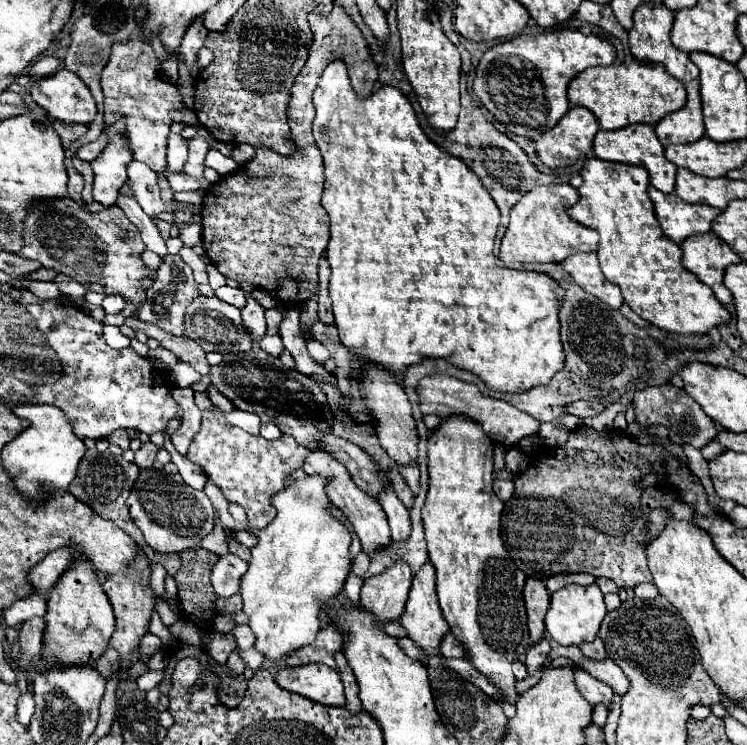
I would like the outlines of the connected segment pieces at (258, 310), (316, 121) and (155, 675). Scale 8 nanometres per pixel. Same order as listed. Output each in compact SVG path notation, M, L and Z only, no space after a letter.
M247 300L247 306L241 310L241 318L243 318L243 328L251 334L251 340L259 342L267 332L265 310L255 300Z
M341 60L331 62L323 78L313 94L315 118L313 118L313 136L323 156L325 166L325 190L321 196L321 204L329 214L329 246L327 246L327 260L331 266L331 280L329 280L329 296L333 302L333 316L335 326L339 330L339 340L351 352L351 376L361 376L367 364L375 364L385 368L395 376L405 376L411 364L421 362L423 358L443 358L457 368L469 370L477 374L487 388L497 392L523 392L535 386L545 386L555 372L559 372L565 364L561 338L559 338L559 306L565 296L563 288L547 274L537 272L519 272L497 266L497 258L493 256L493 242L499 228L499 208L483 188L481 180L465 166L463 160L455 160L455 156L445 154L439 146L435 146L425 132L419 128L417 116L413 112L411 102L393 86L381 86L367 98L359 98L347 76L347 68Z
M147 670L137 678L137 686L141 686L141 690L151 690L159 686L161 680L163 680L163 670Z

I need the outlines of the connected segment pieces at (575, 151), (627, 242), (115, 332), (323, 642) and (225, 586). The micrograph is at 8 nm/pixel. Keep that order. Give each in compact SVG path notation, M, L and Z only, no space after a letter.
M571 106L555 128L539 136L535 152L549 168L571 166L579 154L593 148L593 138L599 130L595 116L583 106Z
M593 158L585 162L581 178L581 198L573 208L569 208L569 216L585 228L599 232L599 266L605 278L621 288L625 304L635 314L677 336L703 336L709 334L711 328L731 320L731 314L723 304L719 304L711 288L683 268L681 248L675 246L659 228L647 194L649 174L643 166L615 164Z
M105 326L105 340L113 348L125 348L131 344L131 340L125 334L121 334L121 330L115 326Z
M327 624L317 634L315 642L311 642L309 646L303 646L287 656L287 666L305 666L305 664L321 662L321 664L335 668L333 654L339 650L343 650L343 634L339 628Z
M225 554L217 560L213 566L211 582L215 588L215 594L221 598L231 598L233 594L239 592L239 580L247 572L247 562L243 562L235 554Z

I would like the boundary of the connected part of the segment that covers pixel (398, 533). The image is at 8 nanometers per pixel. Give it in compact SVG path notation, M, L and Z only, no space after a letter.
M387 482L385 492L381 492L379 502L389 518L389 526L391 526L391 538L395 542L399 540L407 540L407 536L411 534L411 520L409 520L409 512L407 508L399 502L399 498L395 496L391 484Z

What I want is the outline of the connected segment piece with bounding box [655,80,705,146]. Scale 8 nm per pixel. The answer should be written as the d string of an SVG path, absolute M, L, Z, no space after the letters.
M691 80L685 84L687 88L687 104L667 114L657 126L657 138L663 146L669 144L687 144L705 136L703 114L701 114L701 96L699 96L699 80Z

